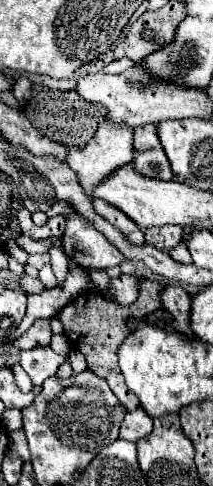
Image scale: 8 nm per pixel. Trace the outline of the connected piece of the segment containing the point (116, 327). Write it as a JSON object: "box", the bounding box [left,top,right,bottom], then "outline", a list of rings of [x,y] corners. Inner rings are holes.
{"box":[59,279,161,411],"outline":[[[141,279],[139,281],[139,299],[137,303],[133,303],[131,307],[121,307],[115,301],[103,297],[101,293],[89,289],[85,293],[81,293],[77,299],[73,299],[71,303],[67,303],[61,311],[59,311],[59,319],[65,327],[65,335],[69,337],[71,345],[75,349],[79,349],[85,359],[87,359],[87,367],[97,373],[99,377],[103,377],[111,391],[117,395],[117,399],[131,411],[139,407],[137,395],[129,391],[129,387],[125,385],[125,379],[119,371],[119,363],[117,363],[117,351],[121,347],[121,343],[127,337],[127,319],[129,317],[143,317],[155,309],[161,307],[159,301],[159,291],[161,291],[161,283],[159,281],[151,281],[151,279]]]}

